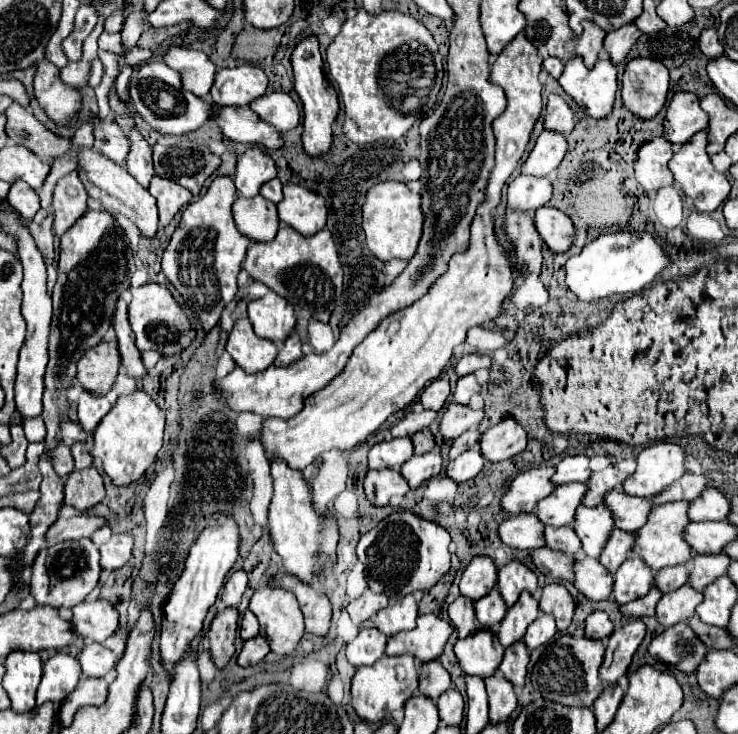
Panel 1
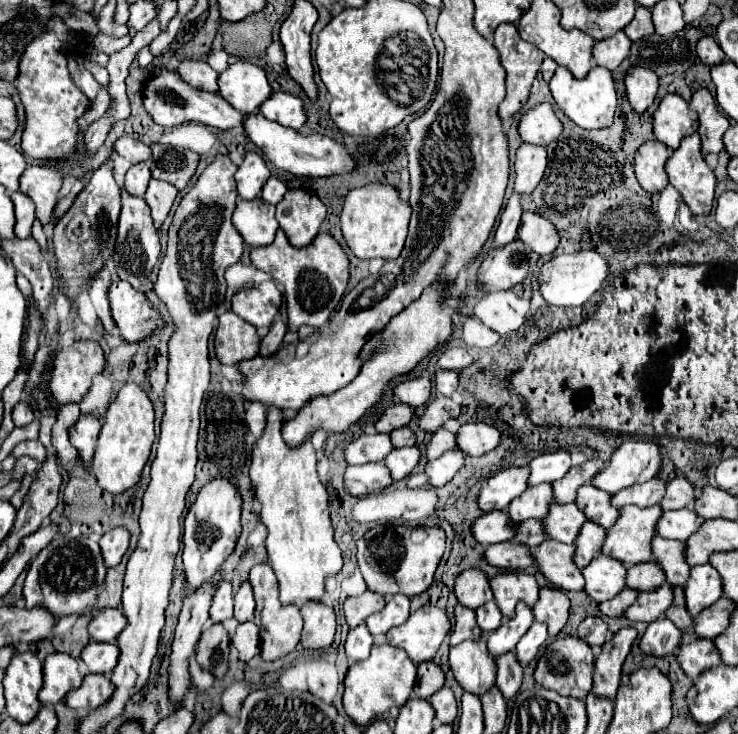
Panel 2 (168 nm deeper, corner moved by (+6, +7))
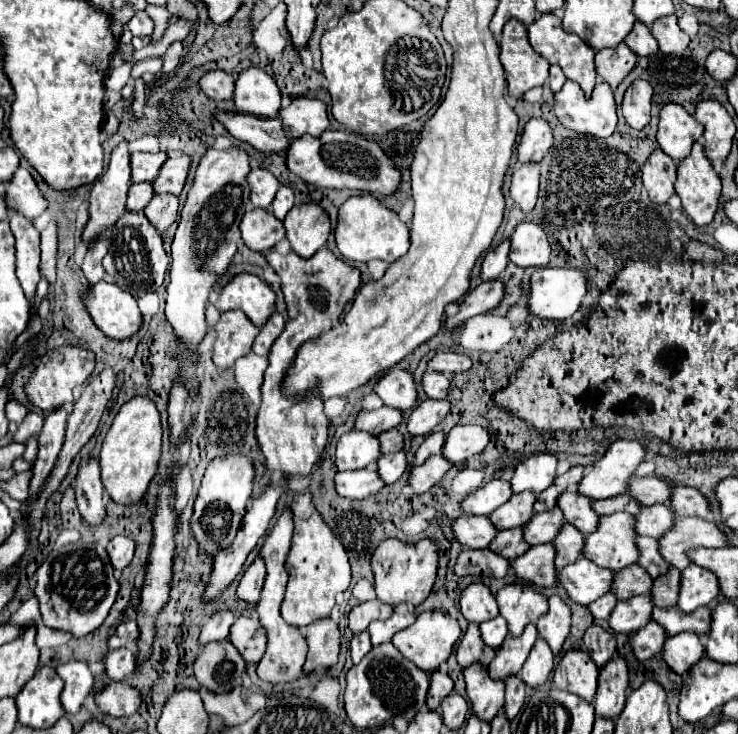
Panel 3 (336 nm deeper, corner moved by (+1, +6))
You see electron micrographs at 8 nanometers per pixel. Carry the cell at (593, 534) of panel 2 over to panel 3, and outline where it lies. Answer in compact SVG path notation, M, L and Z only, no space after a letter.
M565 523L561 527L561 535L557 535L553 539L553 545L557 549L557 557L555 557L555 565L557 569L563 569L565 565L577 561L583 555L583 547L585 547L585 535L575 527Z

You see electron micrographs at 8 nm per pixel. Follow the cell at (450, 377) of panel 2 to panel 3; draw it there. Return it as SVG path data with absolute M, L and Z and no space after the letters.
M427 371L423 375L423 389L431 399L445 399L449 393L449 387L451 387L451 381L443 373Z

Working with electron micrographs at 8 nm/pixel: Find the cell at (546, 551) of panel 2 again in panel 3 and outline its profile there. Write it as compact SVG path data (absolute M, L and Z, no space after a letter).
M551 543L531 547L525 555L511 561L511 569L517 577L537 587L557 587L555 549Z

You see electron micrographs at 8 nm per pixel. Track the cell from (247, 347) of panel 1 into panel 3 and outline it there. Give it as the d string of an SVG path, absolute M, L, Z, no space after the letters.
M223 311L215 329L217 339L213 347L213 363L221 369L229 369L239 357L249 355L259 333L259 329L241 311Z

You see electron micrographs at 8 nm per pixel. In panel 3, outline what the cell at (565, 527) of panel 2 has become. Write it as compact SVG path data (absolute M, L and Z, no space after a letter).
M559 507L545 511L545 513L537 513L533 517L533 521L529 521L529 525L525 525L525 541L529 545L551 543L557 537L557 533L561 531L563 523L565 523L565 517Z

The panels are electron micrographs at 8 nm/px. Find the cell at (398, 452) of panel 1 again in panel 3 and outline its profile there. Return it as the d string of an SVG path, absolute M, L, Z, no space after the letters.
M351 431L337 441L335 465L339 471L367 469L375 467L381 455L381 443L377 437L365 431Z

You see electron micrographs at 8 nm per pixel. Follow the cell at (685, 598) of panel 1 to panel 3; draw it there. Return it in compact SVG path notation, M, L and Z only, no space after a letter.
M637 595L629 601L619 601L609 617L609 625L617 633L631 633L645 627L651 621L653 597Z

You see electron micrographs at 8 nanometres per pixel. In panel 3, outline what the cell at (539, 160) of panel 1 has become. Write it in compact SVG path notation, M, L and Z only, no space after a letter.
M525 163L513 173L511 197L523 211L531 211L539 193L539 163Z

